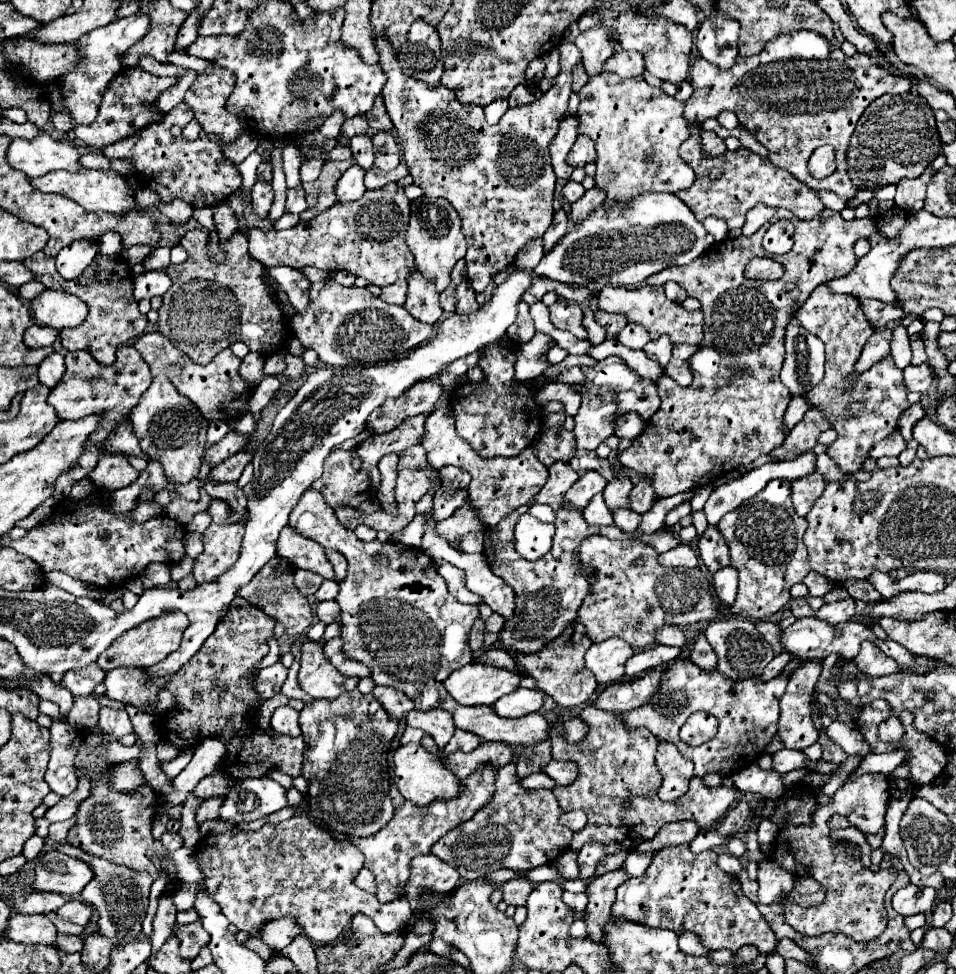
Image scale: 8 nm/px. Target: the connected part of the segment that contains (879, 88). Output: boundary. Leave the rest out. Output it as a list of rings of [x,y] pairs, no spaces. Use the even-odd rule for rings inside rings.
[[[810,30],[782,34],[770,40],[760,54],[748,58],[738,56],[736,64],[730,70],[720,70],[714,64],[698,58],[690,70],[690,84],[694,88],[694,94],[686,100],[684,108],[684,118],[688,122],[702,124],[708,118],[718,118],[718,114],[724,110],[732,110],[738,116],[740,124],[768,148],[768,160],[772,160],[772,164],[788,170],[798,180],[804,180],[804,184],[808,184],[812,190],[832,190],[844,200],[852,200],[858,190],[846,174],[846,150],[864,108],[882,94],[904,94],[912,88],[912,82],[906,76],[894,76],[888,70],[874,66],[872,58],[868,58],[866,54],[856,52],[854,56],[846,56],[840,48],[824,40],[824,36]],[[822,144],[834,146],[838,168],[828,178],[816,180],[808,172],[808,158]]]

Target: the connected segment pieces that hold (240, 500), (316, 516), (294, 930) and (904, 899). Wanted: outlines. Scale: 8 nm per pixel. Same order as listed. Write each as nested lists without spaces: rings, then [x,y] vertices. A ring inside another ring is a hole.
[[[212,480],[206,482],[206,492],[210,498],[226,500],[232,508],[232,518],[238,522],[246,514],[246,496],[238,484],[212,484]]]
[[[306,490],[296,508],[290,514],[288,522],[296,532],[302,536],[308,536],[316,542],[320,542],[324,548],[340,552],[348,560],[348,576],[340,582],[340,592],[336,596],[336,602],[340,606],[340,638],[342,638],[342,652],[348,660],[356,660],[366,664],[372,670],[374,684],[384,684],[392,688],[400,688],[410,700],[414,700],[416,710],[432,710],[432,708],[444,708],[454,716],[456,728],[472,732],[480,736],[482,740],[494,740],[504,744],[534,744],[548,738],[550,722],[542,714],[528,714],[520,718],[504,718],[496,716],[490,706],[462,706],[450,698],[450,694],[444,688],[444,680],[464,664],[474,660],[474,654],[468,646],[468,632],[472,630],[472,624],[480,616],[478,608],[480,604],[460,604],[446,588],[444,578],[436,572],[434,560],[424,554],[420,548],[404,546],[402,542],[362,542],[356,538],[356,534],[348,528],[344,528],[334,510],[326,504],[324,496],[316,490]],[[374,554],[386,554],[390,558],[390,564],[380,568],[372,562]]]
[[[286,916],[284,920],[272,920],[264,926],[264,930],[260,932],[260,938],[272,948],[272,950],[282,950],[284,944],[292,942],[294,936],[302,934],[304,930],[300,928],[300,924],[292,918],[292,916]]]
[[[908,884],[892,896],[892,906],[898,914],[910,916],[910,914],[920,914],[920,912],[922,914],[930,912],[934,906],[934,900],[936,900],[934,888],[922,888],[922,886]]]

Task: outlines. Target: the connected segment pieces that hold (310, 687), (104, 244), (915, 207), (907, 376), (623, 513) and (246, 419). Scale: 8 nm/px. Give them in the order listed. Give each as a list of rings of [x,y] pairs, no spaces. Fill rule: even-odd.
[[[304,642],[300,658],[300,688],[312,698],[338,698],[342,692],[356,688],[358,678],[342,676],[322,654],[322,644]]]
[[[106,232],[100,236],[100,254],[102,256],[120,256],[122,252],[122,244],[120,244],[120,234],[114,232]]]
[[[926,168],[922,176],[912,180],[902,180],[897,184],[894,203],[908,212],[917,212],[923,208],[926,198],[926,184],[932,178],[932,170]]]
[[[928,364],[904,368],[904,386],[908,392],[926,392],[932,380],[934,380],[934,372]]]
[[[614,510],[612,514],[614,514],[614,524],[628,534],[636,532],[640,526],[640,520],[642,520],[642,516],[632,510]]]
[[[246,412],[246,414],[240,418],[240,422],[236,424],[234,430],[236,430],[236,432],[242,432],[242,434],[252,434],[252,432],[254,432],[254,418],[252,418],[252,412]]]

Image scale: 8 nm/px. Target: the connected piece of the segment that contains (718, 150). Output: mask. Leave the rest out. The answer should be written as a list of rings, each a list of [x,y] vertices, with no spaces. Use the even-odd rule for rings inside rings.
[[[704,132],[704,134],[702,134],[702,146],[704,146],[706,154],[720,156],[720,154],[724,154],[724,152],[726,152],[724,138],[720,138],[716,132]]]

